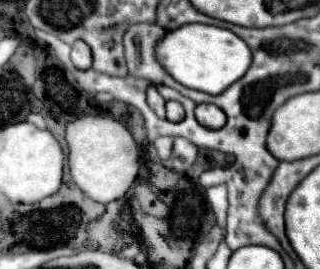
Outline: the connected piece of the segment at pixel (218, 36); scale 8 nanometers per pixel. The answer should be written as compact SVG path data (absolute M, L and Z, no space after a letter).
M184 25L166 33L166 37L156 47L160 63L164 69L182 85L204 91L208 95L220 95L232 83L242 79L252 65L250 47L232 31L214 25Z

